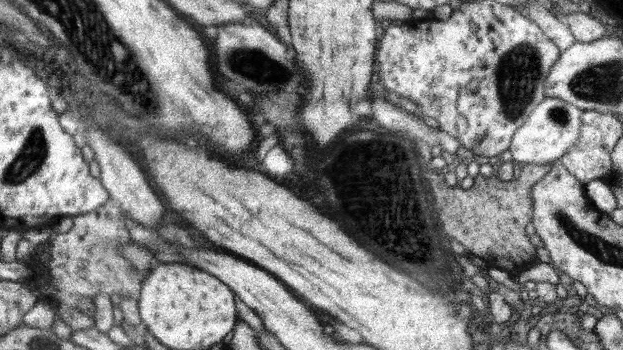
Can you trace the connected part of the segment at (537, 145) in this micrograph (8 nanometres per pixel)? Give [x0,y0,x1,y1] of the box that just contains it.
[508,98,583,165]

